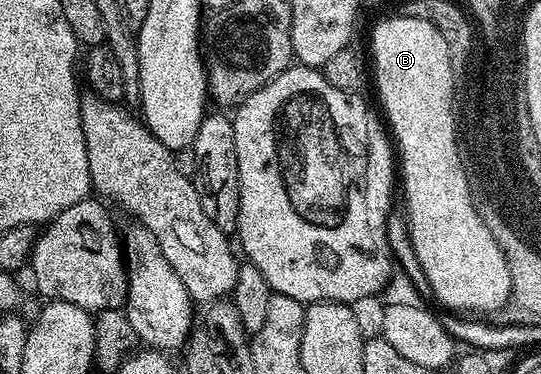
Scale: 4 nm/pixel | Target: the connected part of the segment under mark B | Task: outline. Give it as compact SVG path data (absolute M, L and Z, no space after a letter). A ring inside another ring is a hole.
M390 17L387 21L382 21L374 29L374 57L372 53L372 77L378 81L378 97L382 100L382 105L386 108L385 120L390 120L389 128L392 130L393 140L396 142L397 152L400 154L400 177L422 177L422 195L404 195L404 212L410 222L410 238L412 247L420 259L422 277L430 284L430 289L447 305L450 309L461 309L466 313L470 311L492 311L494 305L499 305L502 297L506 297L508 282L506 281L506 268L509 266L502 263L502 257L498 257L498 249L494 249L494 241L490 241L490 233L478 225L478 217L474 217L474 209L470 209L470 201L466 201L466 185L462 185L462 169L458 169L458 161L454 161L454 137L450 130L450 56L448 55L448 43L444 43L444 35L432 27L424 19L407 17Z

